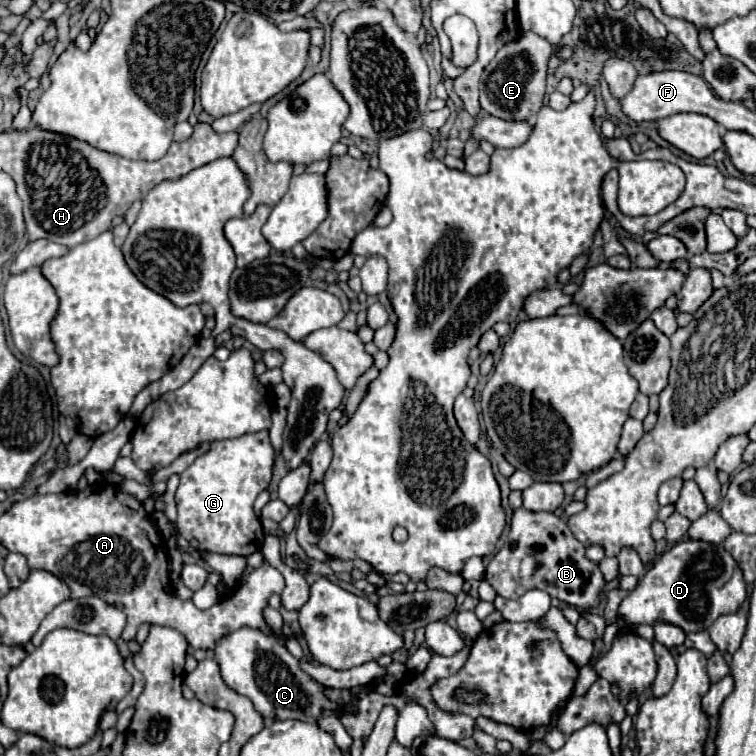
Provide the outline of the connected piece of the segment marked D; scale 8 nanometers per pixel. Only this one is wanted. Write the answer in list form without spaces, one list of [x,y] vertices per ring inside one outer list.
[[[684,540],[664,552],[650,570],[638,580],[636,588],[620,602],[618,618],[624,622],[622,630],[632,630],[638,624],[666,622],[688,632],[708,630],[708,626],[722,614],[736,612],[746,600],[746,584],[742,580],[736,560],[724,546]]]

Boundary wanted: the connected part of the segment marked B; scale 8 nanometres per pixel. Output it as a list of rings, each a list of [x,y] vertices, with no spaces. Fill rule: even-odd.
[[[524,508],[514,510],[508,538],[488,562],[484,580],[504,598],[520,598],[524,592],[538,588],[580,610],[596,606],[604,586],[598,564],[586,558],[586,548],[574,538],[568,524],[560,516],[548,512],[532,514]]]

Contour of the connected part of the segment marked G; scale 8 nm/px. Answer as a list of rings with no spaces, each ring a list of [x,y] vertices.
[[[268,430],[212,442],[208,452],[200,454],[180,476],[180,486],[176,490],[180,534],[188,542],[196,540],[198,548],[208,552],[236,556],[258,552],[264,540],[264,528],[252,504],[256,496],[268,488],[272,464],[274,448]]]

